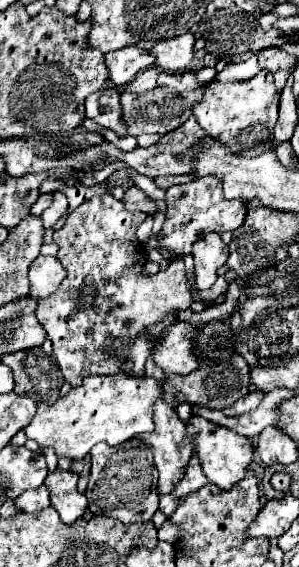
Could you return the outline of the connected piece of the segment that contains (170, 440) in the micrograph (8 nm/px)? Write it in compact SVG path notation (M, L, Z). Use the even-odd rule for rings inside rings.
M157 401L155 403L155 431L147 433L147 435L141 435L139 439L145 445L149 445L153 455L155 455L155 467L159 471L159 483L157 483L159 495L169 495L171 487L175 487L175 483L179 479L183 479L183 471L187 469L187 463L189 463L191 455L193 455L191 443L187 443L185 423L177 417L173 407L167 407L165 401Z

